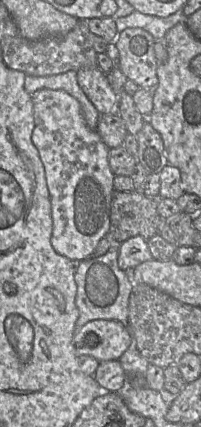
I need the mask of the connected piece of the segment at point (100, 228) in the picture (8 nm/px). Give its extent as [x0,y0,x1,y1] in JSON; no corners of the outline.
[31,88,114,262]

